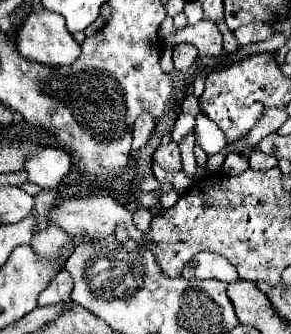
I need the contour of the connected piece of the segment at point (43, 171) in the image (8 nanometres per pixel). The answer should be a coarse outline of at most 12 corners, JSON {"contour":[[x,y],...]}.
{"contour":[[43,147],[27,161],[27,177],[57,189],[71,169],[71,155]]}

